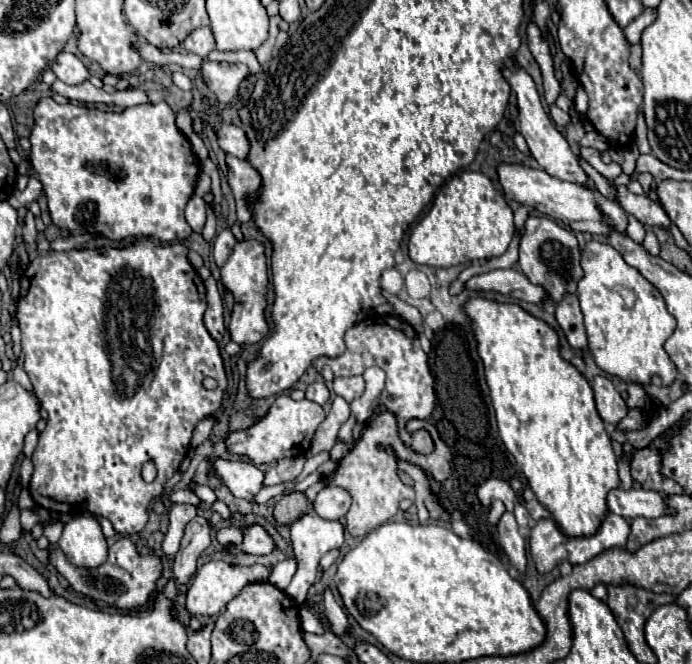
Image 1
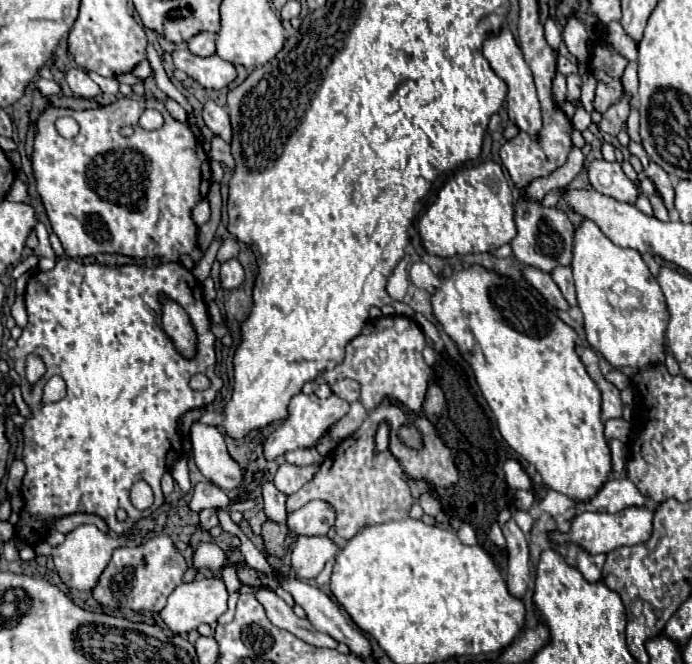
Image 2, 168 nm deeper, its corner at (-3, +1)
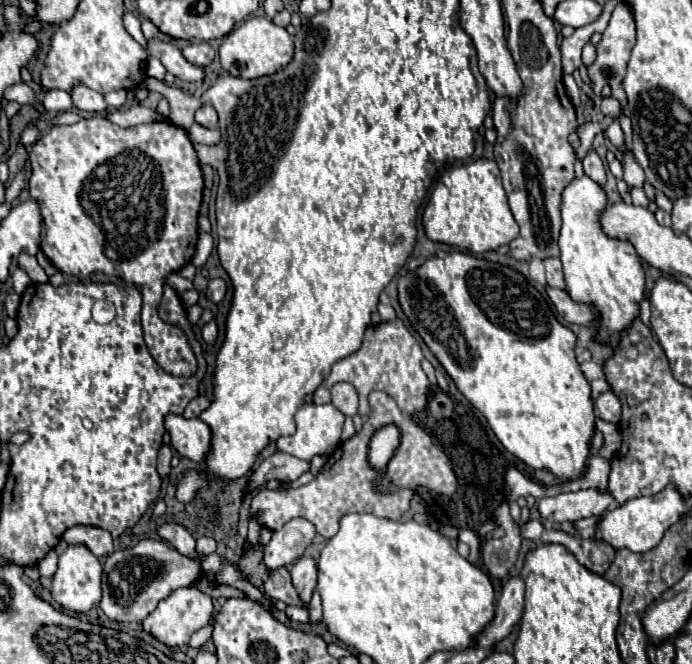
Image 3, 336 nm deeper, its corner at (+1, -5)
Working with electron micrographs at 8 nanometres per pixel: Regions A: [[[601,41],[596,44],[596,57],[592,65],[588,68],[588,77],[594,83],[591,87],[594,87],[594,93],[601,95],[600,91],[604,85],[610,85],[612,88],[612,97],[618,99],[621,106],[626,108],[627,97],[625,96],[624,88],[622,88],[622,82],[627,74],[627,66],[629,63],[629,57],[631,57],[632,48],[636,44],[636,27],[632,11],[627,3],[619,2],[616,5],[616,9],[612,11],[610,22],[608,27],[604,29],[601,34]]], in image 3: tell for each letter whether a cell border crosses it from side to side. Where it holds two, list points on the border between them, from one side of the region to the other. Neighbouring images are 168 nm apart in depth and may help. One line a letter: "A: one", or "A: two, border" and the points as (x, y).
A: one

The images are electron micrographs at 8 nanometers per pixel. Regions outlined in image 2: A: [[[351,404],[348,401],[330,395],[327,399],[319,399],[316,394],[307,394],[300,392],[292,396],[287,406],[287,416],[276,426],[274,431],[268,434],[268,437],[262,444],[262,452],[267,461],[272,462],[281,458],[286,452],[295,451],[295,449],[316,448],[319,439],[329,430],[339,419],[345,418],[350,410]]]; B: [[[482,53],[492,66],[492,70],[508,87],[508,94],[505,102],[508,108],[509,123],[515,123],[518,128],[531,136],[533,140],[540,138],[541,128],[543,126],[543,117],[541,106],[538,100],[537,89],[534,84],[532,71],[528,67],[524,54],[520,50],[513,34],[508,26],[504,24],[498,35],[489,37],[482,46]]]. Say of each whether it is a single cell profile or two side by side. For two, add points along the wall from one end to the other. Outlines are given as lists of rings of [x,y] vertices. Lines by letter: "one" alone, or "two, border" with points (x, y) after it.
A: one
B: one

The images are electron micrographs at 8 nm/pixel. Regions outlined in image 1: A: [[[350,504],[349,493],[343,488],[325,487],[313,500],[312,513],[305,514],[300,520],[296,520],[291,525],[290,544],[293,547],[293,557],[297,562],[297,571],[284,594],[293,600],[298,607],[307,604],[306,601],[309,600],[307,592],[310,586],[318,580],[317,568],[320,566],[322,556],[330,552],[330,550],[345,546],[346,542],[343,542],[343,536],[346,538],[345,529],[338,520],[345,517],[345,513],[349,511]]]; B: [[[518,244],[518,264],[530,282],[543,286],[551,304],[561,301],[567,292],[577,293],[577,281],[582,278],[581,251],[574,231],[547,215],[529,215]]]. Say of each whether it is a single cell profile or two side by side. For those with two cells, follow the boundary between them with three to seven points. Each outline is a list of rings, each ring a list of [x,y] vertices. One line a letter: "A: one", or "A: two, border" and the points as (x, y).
A: two, border (311, 513), (323, 519), (337, 521)
B: one

